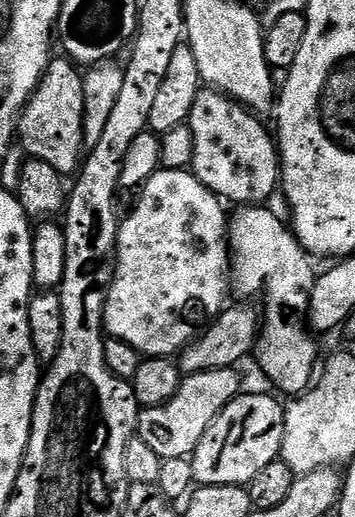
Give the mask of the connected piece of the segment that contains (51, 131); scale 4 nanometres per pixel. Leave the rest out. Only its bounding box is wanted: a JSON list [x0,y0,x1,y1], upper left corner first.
[18,58,84,177]

